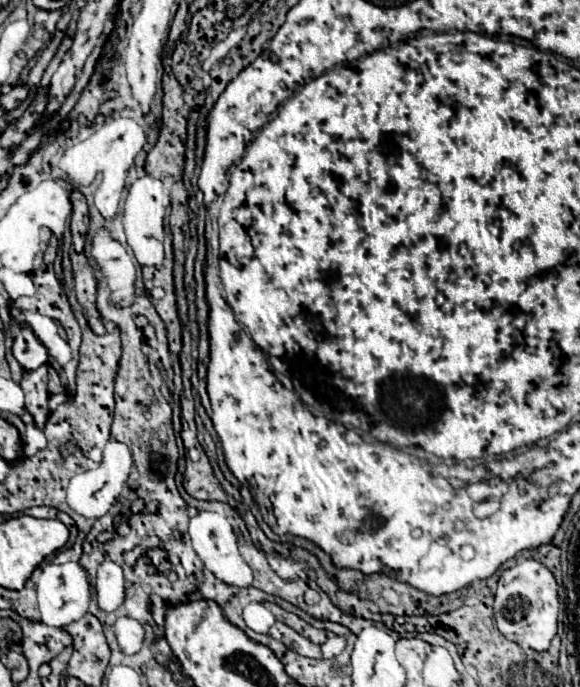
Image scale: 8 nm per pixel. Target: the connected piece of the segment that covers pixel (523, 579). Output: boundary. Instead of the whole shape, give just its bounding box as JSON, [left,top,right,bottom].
[494,560,560,650]

